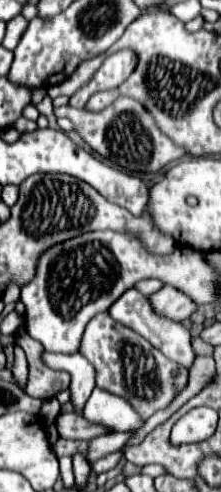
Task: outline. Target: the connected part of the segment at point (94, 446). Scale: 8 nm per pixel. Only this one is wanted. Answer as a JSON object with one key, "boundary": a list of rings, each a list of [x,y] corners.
{"boundary":[[[104,433],[104,435],[98,435],[94,439],[88,441],[88,453],[86,453],[86,459],[88,463],[92,465],[94,461],[122,449],[126,445],[126,441],[132,437],[132,433]]]}

